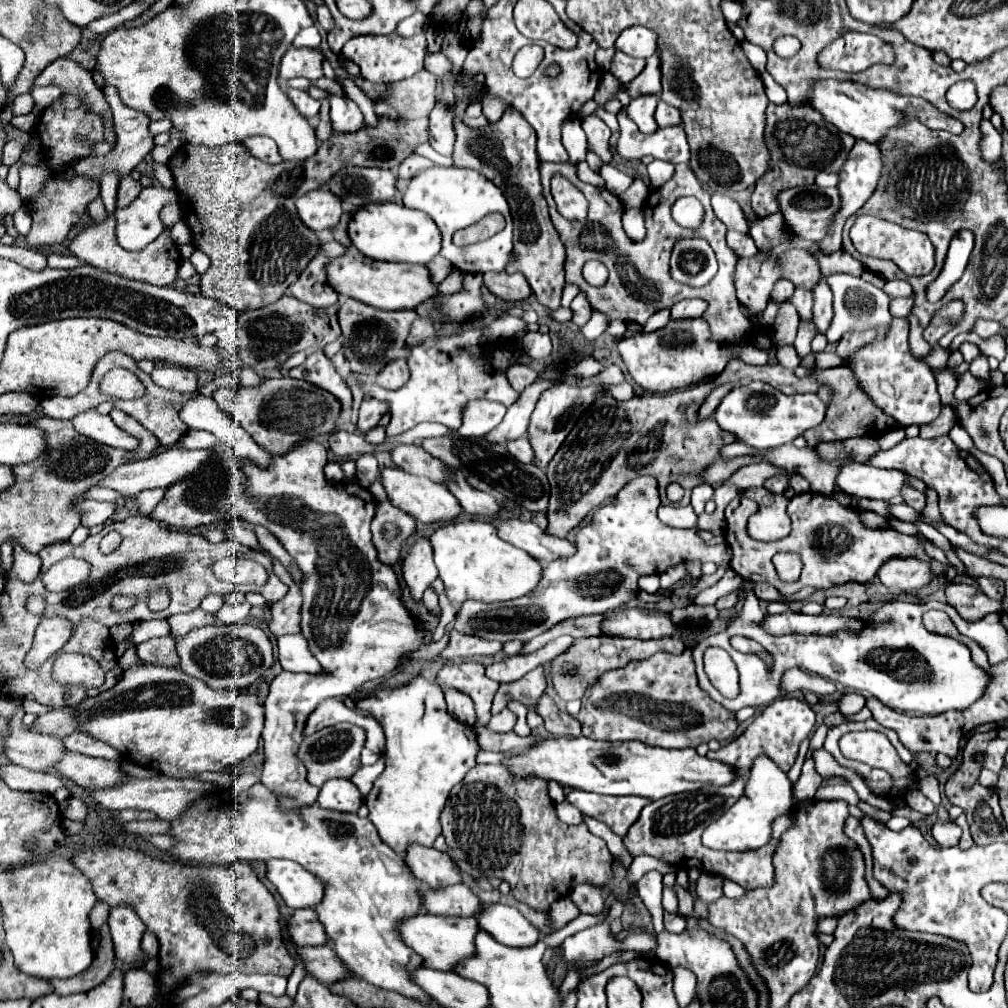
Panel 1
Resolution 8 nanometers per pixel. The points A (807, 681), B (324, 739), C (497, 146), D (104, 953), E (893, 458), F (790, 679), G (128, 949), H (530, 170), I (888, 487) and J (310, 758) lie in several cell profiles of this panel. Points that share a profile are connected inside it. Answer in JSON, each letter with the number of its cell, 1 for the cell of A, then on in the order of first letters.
{"A":1,"B":2,"C":3,"D":4,"E":5,"F":1,"G":6,"H":3,"I":7,"J":2}

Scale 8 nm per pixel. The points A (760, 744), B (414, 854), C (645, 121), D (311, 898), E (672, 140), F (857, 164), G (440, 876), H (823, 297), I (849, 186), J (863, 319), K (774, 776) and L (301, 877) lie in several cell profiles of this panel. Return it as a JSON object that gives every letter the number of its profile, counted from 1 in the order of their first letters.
{"A":1,"B":2,"C":3,"D":4,"E":5,"F":6,"G":2,"H":7,"I":6,"J":8,"K":9,"L":4}

